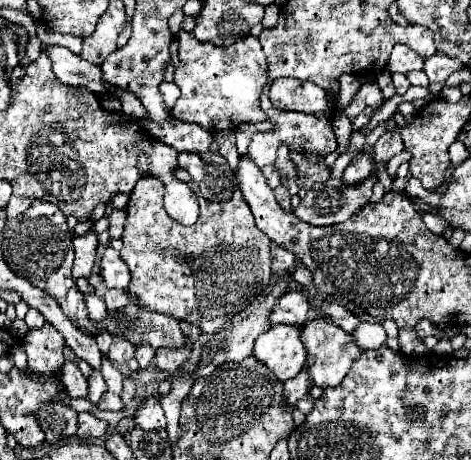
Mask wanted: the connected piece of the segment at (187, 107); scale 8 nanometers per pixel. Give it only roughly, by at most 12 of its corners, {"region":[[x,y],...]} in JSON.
{"region":[[257,37],[177,41],[175,119],[209,133],[267,119]]}

